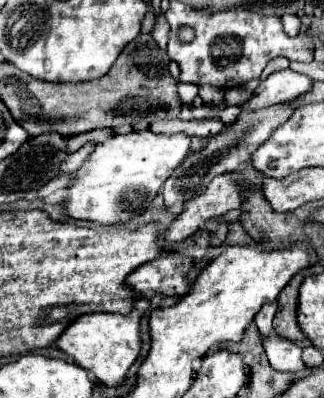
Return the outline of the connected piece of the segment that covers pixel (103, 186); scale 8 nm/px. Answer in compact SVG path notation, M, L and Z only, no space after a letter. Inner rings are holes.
M145 130L99 142L83 166L73 174L63 200L63 212L73 220L89 220L103 226L133 220L151 206L163 182L189 152L191 138L187 134L163 136Z

